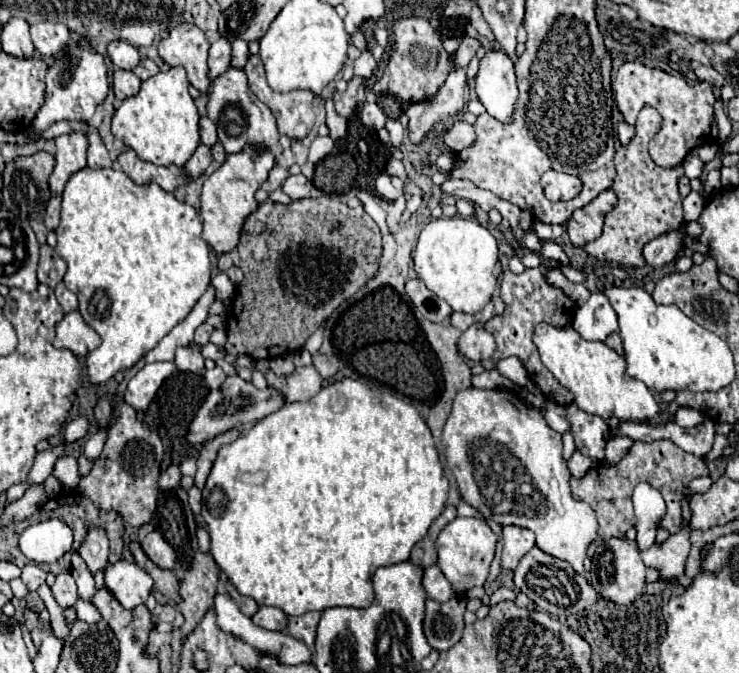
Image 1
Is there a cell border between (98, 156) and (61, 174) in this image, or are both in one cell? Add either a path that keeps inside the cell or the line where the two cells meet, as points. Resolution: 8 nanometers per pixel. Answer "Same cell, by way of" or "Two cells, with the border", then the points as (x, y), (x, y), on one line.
Two cells, with the border (64, 132), (86, 134), (86, 137), (89, 141), (89, 147), (87, 150), (86, 157), (87, 167)

